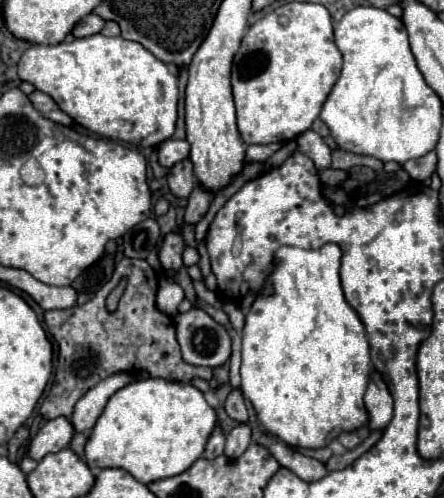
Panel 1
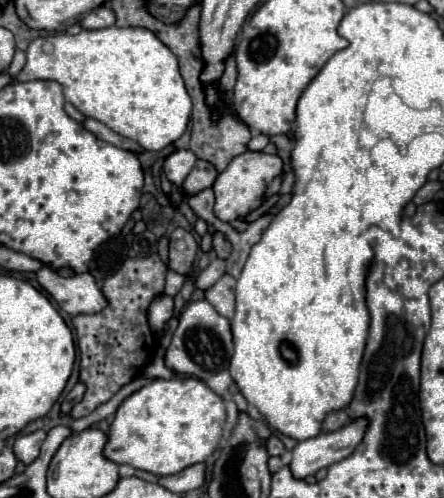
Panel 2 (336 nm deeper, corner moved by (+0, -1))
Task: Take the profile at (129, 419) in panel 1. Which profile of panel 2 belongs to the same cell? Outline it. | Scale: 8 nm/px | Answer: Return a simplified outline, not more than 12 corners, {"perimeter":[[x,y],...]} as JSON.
{"perimeter":[[192,376],[118,406],[104,456],[170,476],[216,450],[224,400]]}

